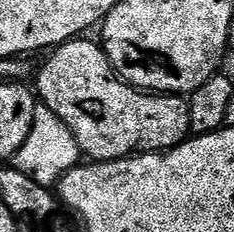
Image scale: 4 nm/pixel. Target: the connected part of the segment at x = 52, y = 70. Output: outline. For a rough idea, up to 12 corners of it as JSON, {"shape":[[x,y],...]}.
{"shape":[[97,40],[57,46],[36,97],[91,162],[175,149],[190,102],[126,84]]}

